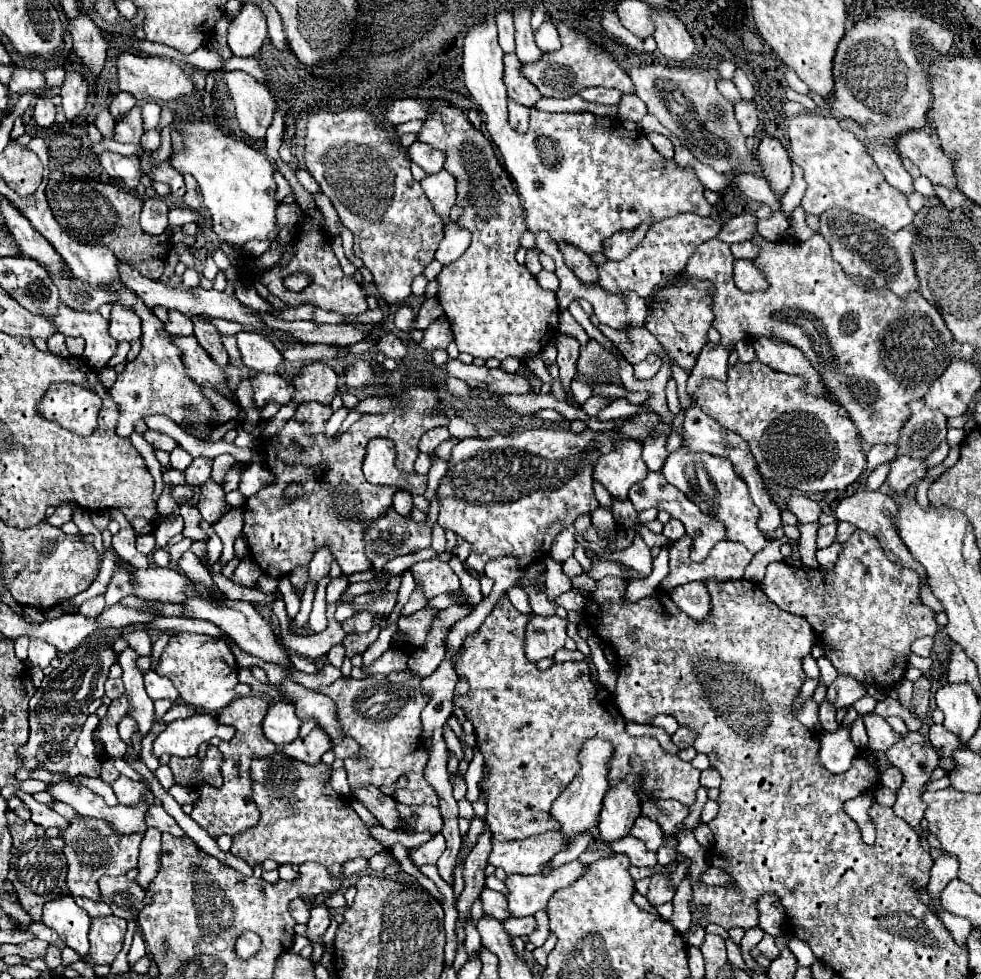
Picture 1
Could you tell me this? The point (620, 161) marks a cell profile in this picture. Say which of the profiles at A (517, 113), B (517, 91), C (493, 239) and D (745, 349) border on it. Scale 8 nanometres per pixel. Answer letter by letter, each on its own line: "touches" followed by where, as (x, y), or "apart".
A: touches (509, 123)
B: touches (503, 75)
C: touches (516, 191)
D: apart

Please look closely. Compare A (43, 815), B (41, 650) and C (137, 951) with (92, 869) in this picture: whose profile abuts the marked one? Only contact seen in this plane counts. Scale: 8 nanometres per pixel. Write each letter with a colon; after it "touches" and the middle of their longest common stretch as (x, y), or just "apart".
A: touches (66, 826)
B: apart
C: apart

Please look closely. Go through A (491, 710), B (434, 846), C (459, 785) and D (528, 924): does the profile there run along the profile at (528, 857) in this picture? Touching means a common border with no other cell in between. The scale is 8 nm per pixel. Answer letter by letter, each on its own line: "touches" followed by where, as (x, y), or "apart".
A: touches (525, 837)
B: apart
C: apart
D: apart

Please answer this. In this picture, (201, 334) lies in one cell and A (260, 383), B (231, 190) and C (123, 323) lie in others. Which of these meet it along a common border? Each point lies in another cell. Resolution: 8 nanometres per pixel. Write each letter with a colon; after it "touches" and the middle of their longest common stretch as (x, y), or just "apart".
A: apart
B: apart
C: apart

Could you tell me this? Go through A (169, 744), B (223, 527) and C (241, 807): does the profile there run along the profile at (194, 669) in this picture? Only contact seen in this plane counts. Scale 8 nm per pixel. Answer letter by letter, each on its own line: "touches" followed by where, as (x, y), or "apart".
A: touches (207, 712)
B: apart
C: touches (225, 705)

